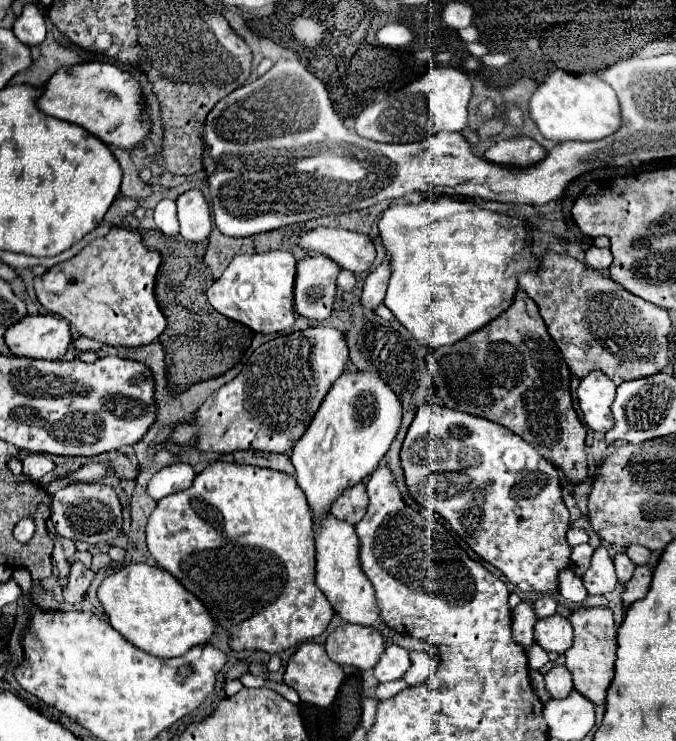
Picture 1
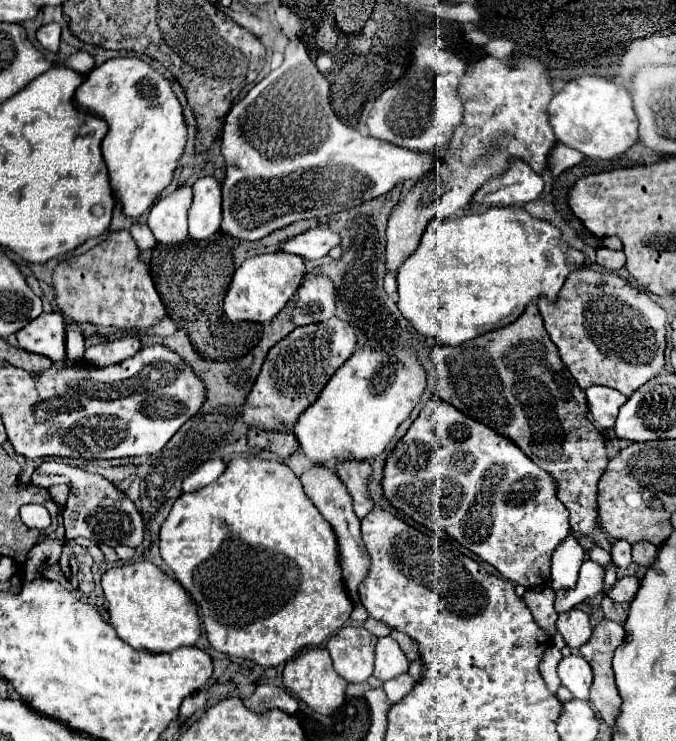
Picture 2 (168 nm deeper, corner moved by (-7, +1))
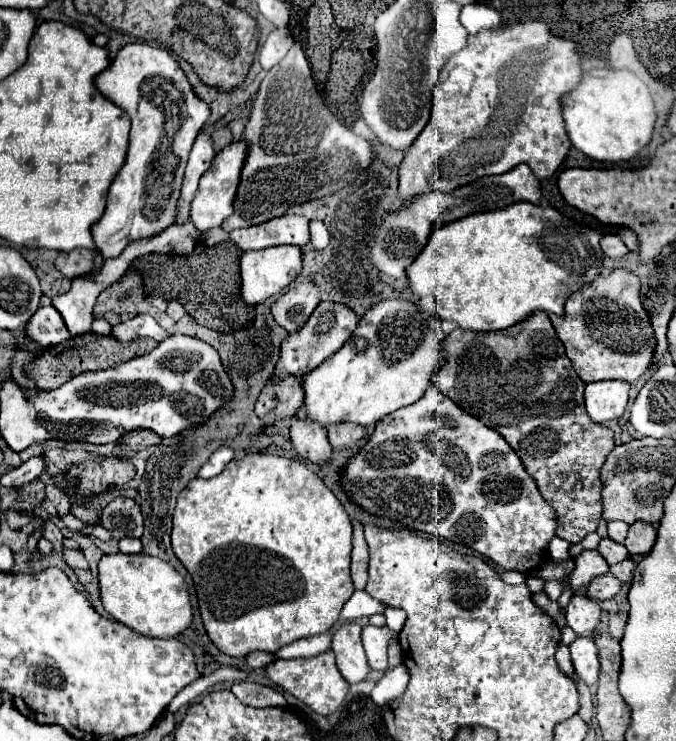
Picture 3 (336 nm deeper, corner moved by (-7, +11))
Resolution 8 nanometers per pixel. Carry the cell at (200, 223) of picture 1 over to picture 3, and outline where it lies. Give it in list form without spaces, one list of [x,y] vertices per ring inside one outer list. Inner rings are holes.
[[[244,139],[230,143],[228,147],[224,147],[216,153],[210,169],[200,177],[200,189],[198,189],[200,193],[192,201],[192,223],[196,225],[198,231],[208,231],[212,227],[220,227],[222,221],[234,213],[232,201],[236,197],[246,153],[248,153],[248,143]]]

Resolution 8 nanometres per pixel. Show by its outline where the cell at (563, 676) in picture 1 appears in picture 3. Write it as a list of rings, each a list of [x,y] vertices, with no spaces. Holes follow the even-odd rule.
[[[578,637],[570,645],[570,653],[572,653],[572,663],[578,677],[582,677],[586,685],[598,683],[600,661],[598,661],[598,649],[594,643],[594,637]]]

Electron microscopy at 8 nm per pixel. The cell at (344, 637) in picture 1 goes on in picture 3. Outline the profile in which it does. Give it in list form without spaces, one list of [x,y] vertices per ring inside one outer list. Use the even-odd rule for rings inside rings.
[[[344,623],[336,629],[332,639],[332,651],[336,655],[336,665],[348,683],[360,683],[370,673],[366,653],[360,641],[362,627],[356,623]]]

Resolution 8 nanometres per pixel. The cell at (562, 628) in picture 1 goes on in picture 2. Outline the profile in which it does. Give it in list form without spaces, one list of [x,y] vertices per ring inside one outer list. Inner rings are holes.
[[[580,609],[560,613],[558,621],[556,621],[556,629],[560,631],[560,635],[564,637],[564,641],[570,649],[582,647],[592,635],[592,625],[588,621],[588,613],[580,611]]]

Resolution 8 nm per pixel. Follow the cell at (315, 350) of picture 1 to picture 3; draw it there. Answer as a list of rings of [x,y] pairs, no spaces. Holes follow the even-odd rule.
[[[320,301],[320,305],[314,309],[314,313],[306,321],[306,325],[300,331],[288,335],[288,339],[282,343],[282,355],[280,355],[280,361],[274,369],[274,375],[276,377],[286,377],[286,375],[304,377],[304,373],[312,371],[324,359],[334,355],[348,341],[348,337],[356,329],[356,325],[358,325],[358,317],[348,305]]]

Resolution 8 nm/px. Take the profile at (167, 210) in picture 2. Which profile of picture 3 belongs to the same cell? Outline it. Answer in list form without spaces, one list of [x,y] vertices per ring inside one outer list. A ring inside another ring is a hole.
[[[202,131],[190,151],[190,159],[188,159],[188,167],[186,167],[186,175],[184,175],[184,185],[182,185],[182,199],[180,199],[180,209],[178,209],[178,219],[176,223],[184,223],[188,219],[188,211],[190,211],[190,203],[194,199],[194,193],[198,189],[198,181],[202,177],[202,173],[210,167],[212,159],[214,159],[216,151],[214,151],[214,141],[212,135],[208,131]]]

